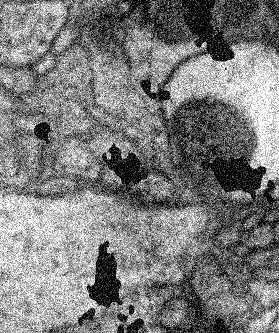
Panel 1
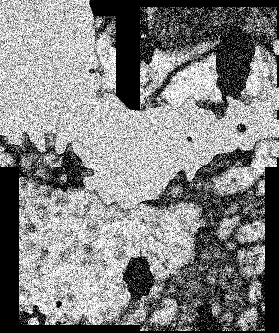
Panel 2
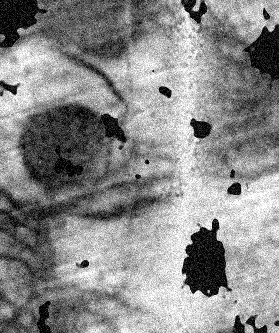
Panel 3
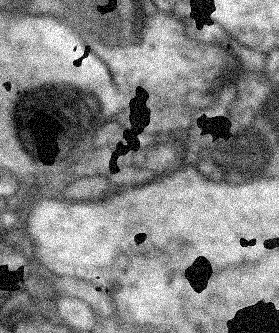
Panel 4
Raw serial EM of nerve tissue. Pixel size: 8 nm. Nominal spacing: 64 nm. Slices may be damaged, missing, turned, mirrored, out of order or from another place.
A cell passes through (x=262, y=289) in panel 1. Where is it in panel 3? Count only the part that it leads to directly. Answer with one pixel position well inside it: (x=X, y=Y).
(x=5, y=312)

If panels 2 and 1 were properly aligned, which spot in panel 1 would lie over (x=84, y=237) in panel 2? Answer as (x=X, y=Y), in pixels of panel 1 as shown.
(x=66, y=245)

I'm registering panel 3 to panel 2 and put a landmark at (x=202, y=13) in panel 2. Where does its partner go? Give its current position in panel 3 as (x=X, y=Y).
(x=75, y=19)

